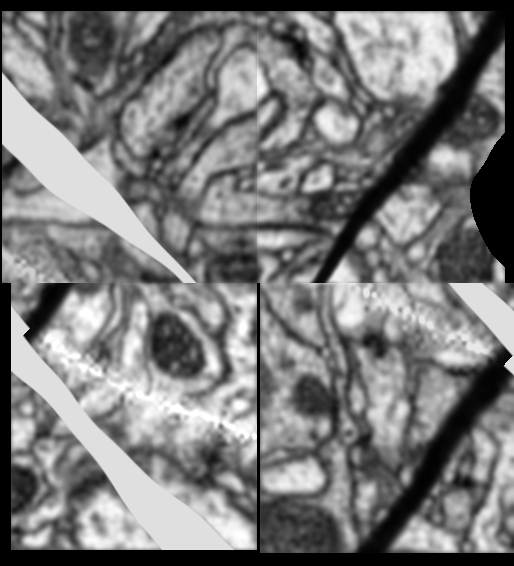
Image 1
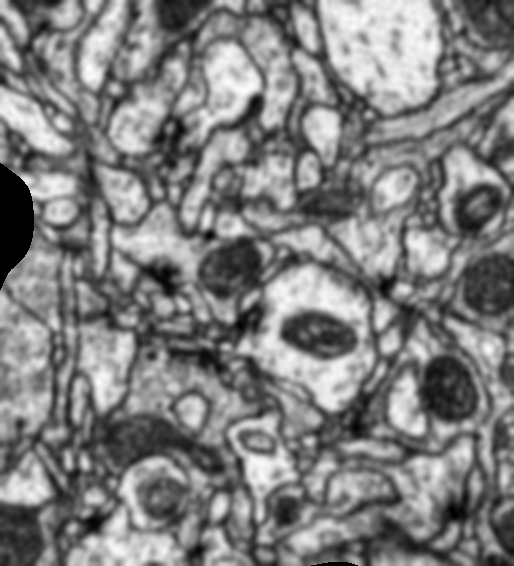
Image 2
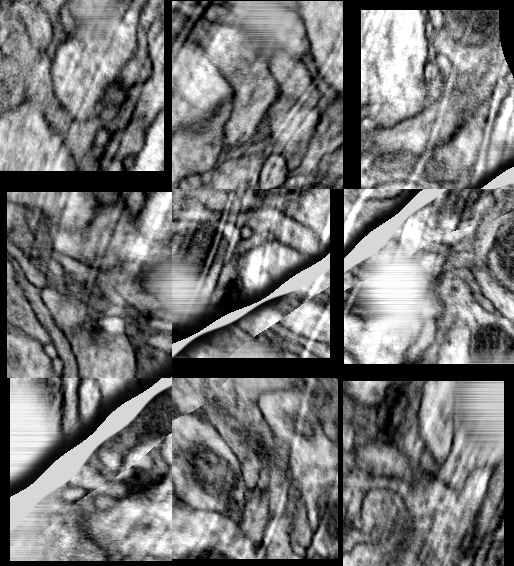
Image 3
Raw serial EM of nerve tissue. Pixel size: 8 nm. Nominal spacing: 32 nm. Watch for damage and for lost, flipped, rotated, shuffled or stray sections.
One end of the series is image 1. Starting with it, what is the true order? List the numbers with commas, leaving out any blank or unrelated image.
1, 3, 2

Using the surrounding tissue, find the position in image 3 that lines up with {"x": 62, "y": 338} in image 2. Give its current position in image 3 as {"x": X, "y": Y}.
{"x": 55, "y": 349}

